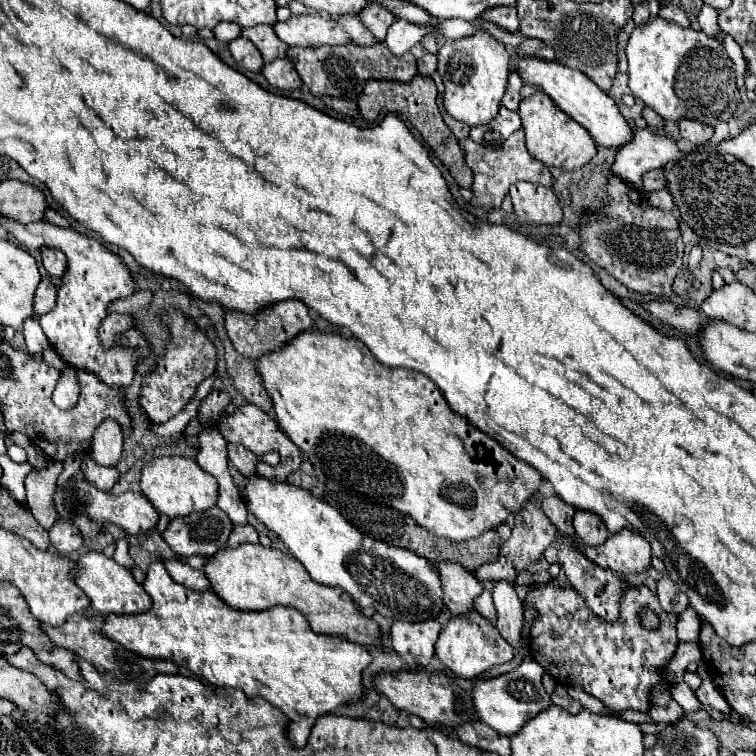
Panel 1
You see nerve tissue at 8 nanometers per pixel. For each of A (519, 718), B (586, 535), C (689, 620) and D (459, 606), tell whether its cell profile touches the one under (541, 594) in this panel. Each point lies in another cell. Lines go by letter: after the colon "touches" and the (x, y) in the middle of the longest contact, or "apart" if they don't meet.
A: touches (537, 662)
B: apart
C: touches (676, 629)
D: apart

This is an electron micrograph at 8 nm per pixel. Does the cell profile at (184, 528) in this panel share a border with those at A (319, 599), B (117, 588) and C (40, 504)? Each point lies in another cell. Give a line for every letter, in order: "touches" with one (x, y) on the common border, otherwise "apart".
A: touches (218, 550)
B: apart
C: apart

